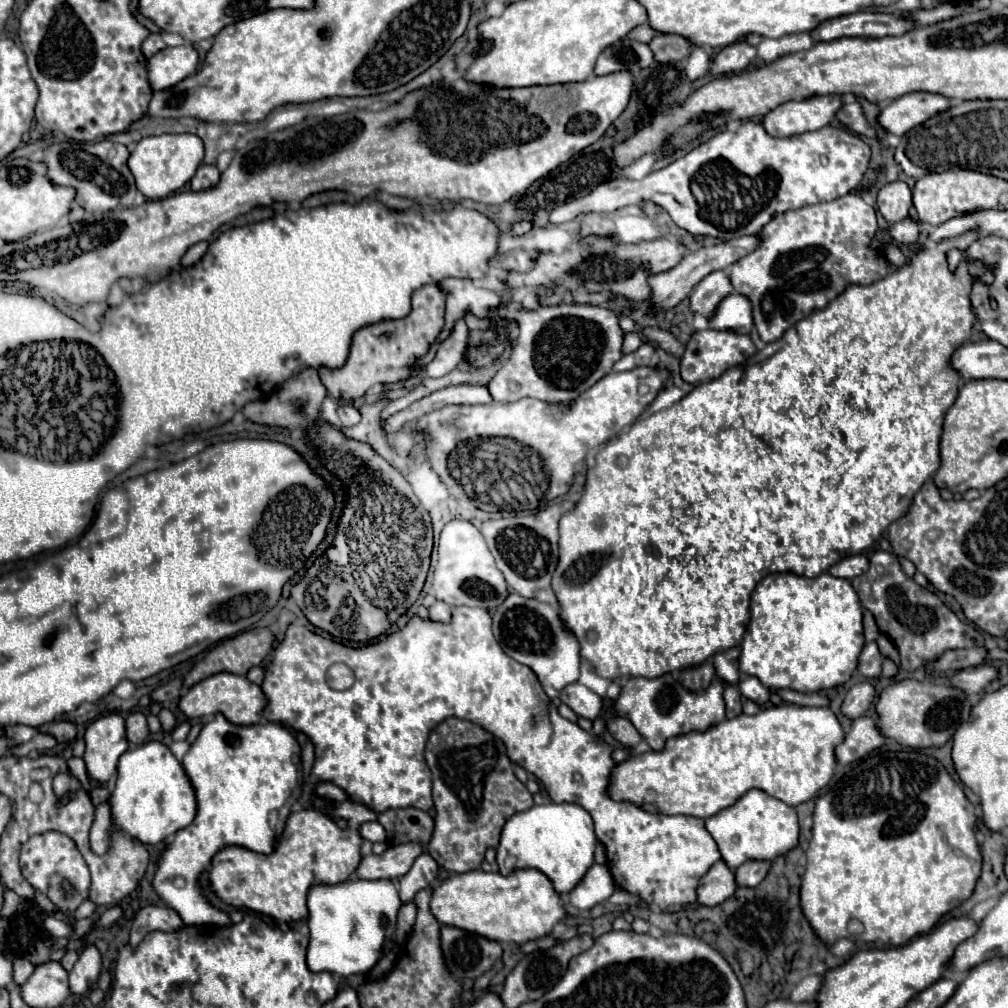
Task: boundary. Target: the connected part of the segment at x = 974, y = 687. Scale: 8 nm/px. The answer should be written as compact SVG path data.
M980 664L980 666L972 666L972 668L964 668L964 670L956 672L950 678L950 684L954 688L960 688L966 694L976 694L976 692L982 692L996 678L998 678L996 666Z

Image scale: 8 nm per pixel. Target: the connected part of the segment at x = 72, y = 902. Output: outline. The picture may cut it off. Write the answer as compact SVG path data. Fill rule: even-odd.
M44 832L38 836L32 836L20 852L20 868L24 878L40 892L44 892L50 902L62 910L62 912L74 912L86 898L88 898L88 884L90 884L90 872L88 866L84 864L84 858L80 856L76 842L60 832ZM68 878L74 884L74 894L72 896L64 896L60 892L60 882Z

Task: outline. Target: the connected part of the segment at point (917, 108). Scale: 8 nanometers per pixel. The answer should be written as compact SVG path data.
M912 92L906 94L892 104L882 108L880 124L890 132L904 136L904 132L912 130L916 124L936 116L936 112L944 112L950 106L950 100L942 94L932 92Z

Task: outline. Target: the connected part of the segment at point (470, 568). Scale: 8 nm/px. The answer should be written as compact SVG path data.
M452 520L444 526L438 544L438 566L434 570L432 588L436 600L446 602L448 606L478 606L488 612L494 612L510 594L504 574L498 570L494 556L490 554L484 536L468 520Z

